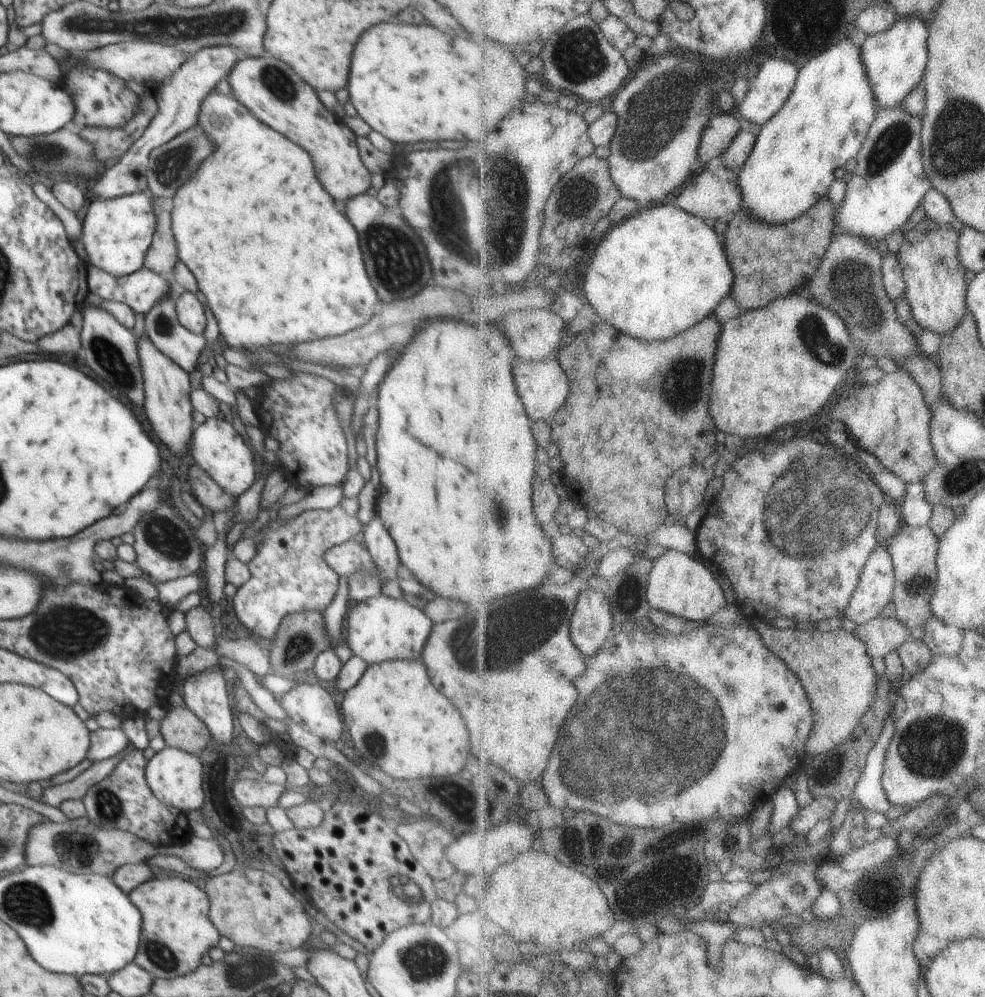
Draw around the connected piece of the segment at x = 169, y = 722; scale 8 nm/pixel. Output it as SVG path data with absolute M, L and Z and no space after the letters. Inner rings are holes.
M168 707L166 717L160 722L160 732L168 747L178 749L200 757L201 753L212 743L211 733L208 728L186 707Z

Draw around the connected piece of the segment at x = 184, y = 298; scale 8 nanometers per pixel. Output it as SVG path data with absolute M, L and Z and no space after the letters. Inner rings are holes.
M180 291L175 300L175 312L178 323L190 333L203 334L207 325L206 314L202 302L196 294Z

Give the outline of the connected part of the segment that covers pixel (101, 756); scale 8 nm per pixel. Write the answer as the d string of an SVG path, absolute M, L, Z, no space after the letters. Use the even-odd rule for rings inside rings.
M121 728L116 730L98 729L89 732L90 747L86 758L94 761L104 761L119 756L130 744Z

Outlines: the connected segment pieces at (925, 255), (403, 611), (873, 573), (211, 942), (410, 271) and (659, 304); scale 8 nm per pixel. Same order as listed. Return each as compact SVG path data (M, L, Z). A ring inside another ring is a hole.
M925 217L905 236L900 251L903 264L907 298L917 322L923 329L937 332L941 338L959 326L966 313L966 267L959 258L960 232L951 225L940 225Z
M382 594L357 603L350 609L347 644L354 655L369 666L388 660L420 658L434 626L422 609L404 599L396 600Z
M885 543L871 555L863 571L863 579L846 618L864 625L884 615L888 604L895 601L897 572L895 559Z
M155 876L128 894L143 917L143 932L139 952L133 961L154 979L177 978L196 971L209 950L218 946L221 935L209 918L209 899L203 889L184 878L156 878Z
M361 193L343 203L348 221L359 233L359 244L363 260L370 276L372 287L384 303L402 298L412 298L432 278L428 258L424 260L424 246L418 234L403 220L400 212L389 210L374 197ZM412 252L412 262L410 262ZM386 280L386 282L384 282Z
M676 203L663 204L653 208L647 207L639 215L629 219L620 227L614 228L611 234L606 237L598 246L594 258L590 259L591 265L586 274L584 294L590 304L596 309L598 314L609 324L616 326L619 330L638 338L648 338L648 340L664 340L664 338L675 338L677 335L687 332L706 318L709 318L718 309L718 306L729 298L735 290L737 275L732 268L732 262L728 260L728 250L724 242L725 236L720 236L710 222L694 214L689 214L686 210L679 208Z

